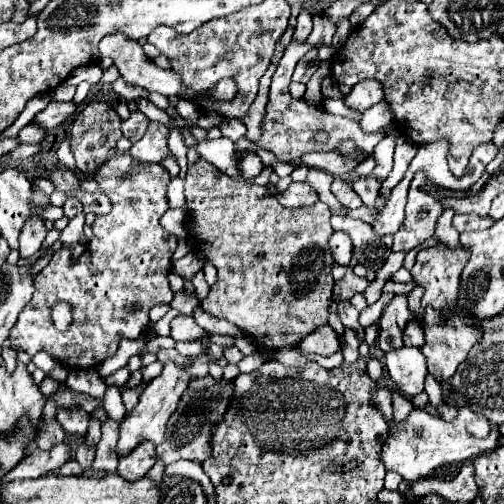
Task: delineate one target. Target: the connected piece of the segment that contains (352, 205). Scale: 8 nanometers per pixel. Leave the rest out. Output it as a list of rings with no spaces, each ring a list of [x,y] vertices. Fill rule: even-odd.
[[[335,179],[333,185],[331,185],[331,191],[333,195],[339,199],[339,203],[343,207],[349,207],[349,209],[357,209],[361,205],[361,197],[353,191],[351,183],[349,181],[343,181],[343,179]]]

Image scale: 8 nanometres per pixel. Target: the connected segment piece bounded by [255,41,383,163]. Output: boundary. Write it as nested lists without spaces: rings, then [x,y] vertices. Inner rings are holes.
[[[293,41],[293,43],[289,43],[289,47],[285,49],[285,53],[283,53],[283,57],[281,57],[281,61],[279,61],[279,65],[277,65],[275,73],[273,73],[273,83],[271,83],[271,91],[269,91],[267,113],[265,113],[265,119],[263,119],[263,133],[261,133],[261,137],[255,141],[255,145],[259,145],[259,147],[263,147],[263,149],[271,151],[279,161],[285,161],[285,163],[297,161],[303,153],[309,153],[309,151],[317,151],[317,149],[319,149],[319,151],[325,151],[325,147],[327,147],[327,145],[329,145],[331,149],[335,149],[335,147],[339,147],[339,141],[355,141],[357,149],[361,149],[361,151],[365,151],[367,155],[371,155],[371,153],[373,153],[373,149],[375,149],[375,145],[383,139],[383,131],[377,131],[377,133],[361,133],[361,129],[359,129],[359,123],[357,123],[357,121],[347,119],[347,117],[339,117],[339,115],[331,115],[331,113],[327,113],[327,111],[321,111],[321,113],[319,113],[319,109],[317,109],[317,107],[313,107],[313,105],[309,105],[309,103],[301,101],[301,99],[293,99],[293,97],[291,97],[291,93],[289,93],[289,83],[291,83],[293,69],[295,69],[297,61],[299,61],[299,59],[301,59],[309,49],[311,49],[311,45],[307,45],[307,43],[299,45],[299,43],[295,43],[295,41]],[[321,129],[325,129],[325,131],[329,133],[329,143],[327,143],[327,145],[323,145],[323,147],[315,147],[315,145],[313,145],[313,137],[315,137]]]

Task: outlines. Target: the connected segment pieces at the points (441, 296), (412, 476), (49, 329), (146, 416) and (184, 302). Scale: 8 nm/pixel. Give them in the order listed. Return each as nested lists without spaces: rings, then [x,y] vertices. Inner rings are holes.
[[[445,243],[419,249],[417,263],[411,269],[411,277],[413,277],[415,285],[425,289],[425,293],[421,297],[421,311],[411,313],[411,321],[423,323],[423,311],[427,307],[433,307],[435,311],[439,311],[443,315],[443,321],[447,321],[453,315],[453,307],[457,301],[457,289],[459,289],[459,275],[463,271],[463,267],[467,265],[467,255],[469,255],[469,251],[465,247],[449,249]]]
[[[461,407],[453,421],[435,417],[425,409],[413,409],[405,421],[389,423],[389,433],[381,449],[381,461],[387,467],[387,471],[395,471],[405,481],[413,483],[417,479],[431,477],[433,471],[437,471],[443,465],[463,463],[485,451],[495,449],[499,437],[499,429],[495,425],[491,425],[487,433],[487,419],[479,417],[479,413],[473,413],[467,407]]]
[[[115,153],[109,157],[105,165],[101,165],[93,179],[99,183],[101,191],[111,199],[111,213],[99,215],[93,223],[93,237],[87,243],[87,249],[79,259],[73,261],[71,250],[61,248],[49,261],[49,265],[35,275],[35,293],[27,303],[23,313],[19,313],[19,321],[13,325],[9,341],[11,345],[21,347],[31,357],[39,351],[53,355],[61,365],[69,369],[95,369],[105,359],[115,355],[119,347],[121,335],[127,339],[139,339],[143,331],[149,327],[149,309],[159,303],[169,303],[173,293],[169,289],[169,271],[171,257],[177,249],[177,237],[161,229],[159,219],[169,209],[167,205],[167,185],[169,171],[163,165],[139,165],[129,153]],[[57,301],[69,301],[73,305],[73,323],[67,331],[57,331],[53,321],[49,319],[49,311]],[[139,305],[139,311],[125,311],[125,307]]]
[[[207,353],[199,355],[199,357],[193,357],[193,365],[191,367],[177,367],[175,363],[165,363],[163,367],[163,373],[159,377],[155,377],[139,395],[139,401],[137,405],[123,417],[121,425],[119,425],[119,441],[115,445],[115,453],[117,457],[121,455],[127,455],[131,453],[139,443],[143,441],[151,441],[155,445],[159,445],[165,437],[165,427],[167,427],[167,421],[169,417],[173,415],[173,411],[177,409],[177,403],[183,395],[183,391],[187,389],[187,383],[193,379],[193,377],[205,377],[209,373],[209,365],[213,361],[207,357]]]
[[[177,293],[175,299],[169,303],[171,309],[177,309],[183,315],[193,315],[195,307],[197,307],[199,299],[195,295],[185,295],[185,293]]]

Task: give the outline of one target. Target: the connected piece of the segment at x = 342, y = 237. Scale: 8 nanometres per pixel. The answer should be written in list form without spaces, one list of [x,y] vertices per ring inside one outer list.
[[[335,233],[335,235],[329,239],[329,245],[331,245],[333,259],[335,259],[339,265],[349,267],[349,261],[351,261],[351,255],[353,255],[351,237],[347,237],[347,233]]]

